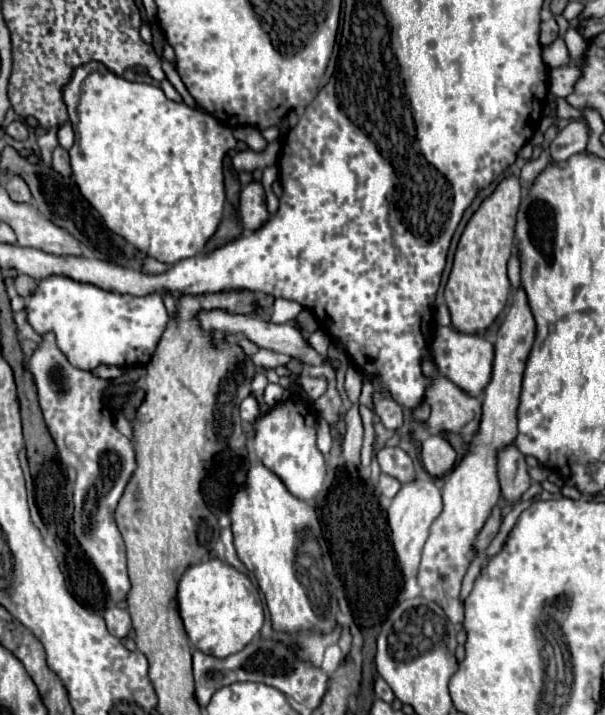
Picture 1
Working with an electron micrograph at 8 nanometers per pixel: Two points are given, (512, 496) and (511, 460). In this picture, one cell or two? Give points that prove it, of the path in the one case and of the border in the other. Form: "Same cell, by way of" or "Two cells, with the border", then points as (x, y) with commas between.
Same cell, by way of (511, 495)

